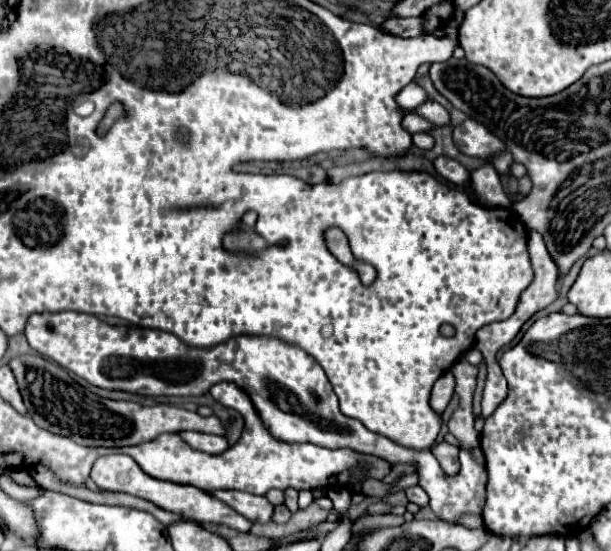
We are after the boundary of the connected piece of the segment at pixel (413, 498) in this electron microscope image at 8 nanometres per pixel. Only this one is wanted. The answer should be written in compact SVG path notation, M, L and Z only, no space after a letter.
M419 485L409 487L405 493L407 493L407 499L409 499L411 503L415 503L415 505L419 505L419 507L429 505L429 497L427 497L427 493L425 493L425 491L423 491Z

